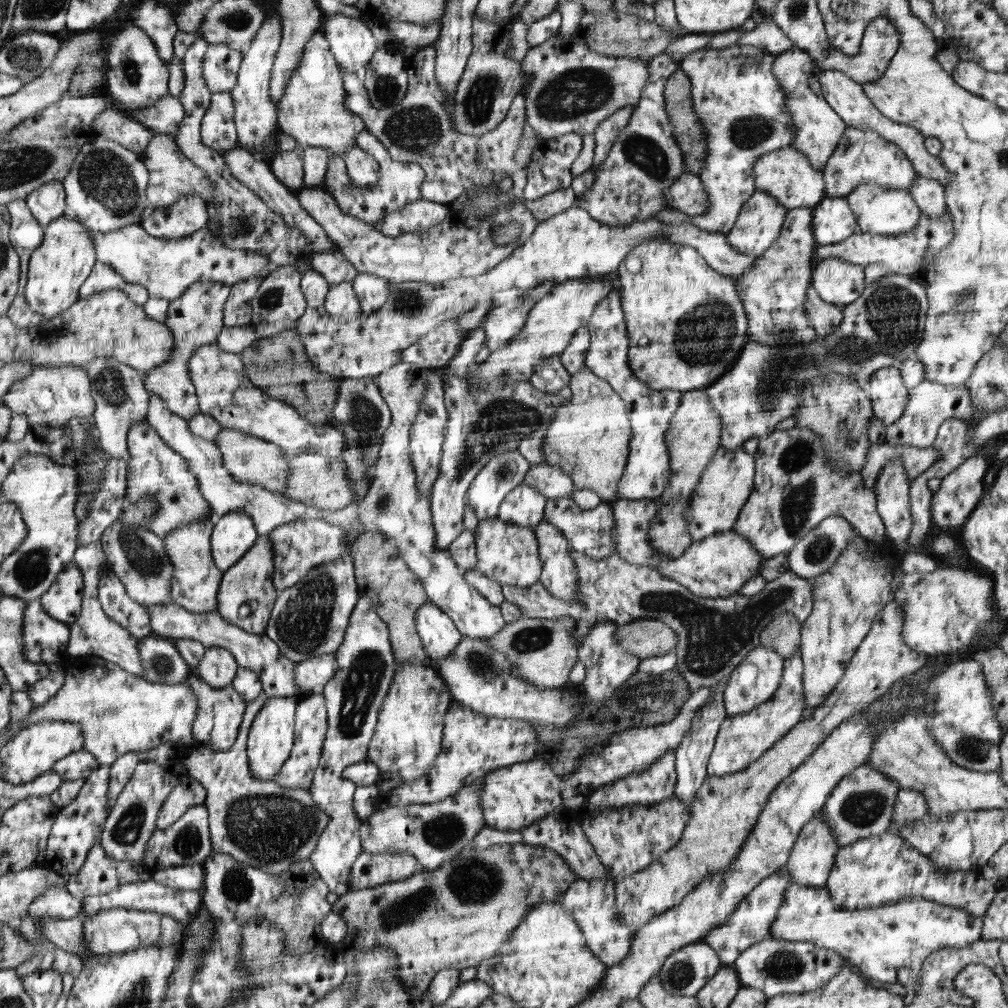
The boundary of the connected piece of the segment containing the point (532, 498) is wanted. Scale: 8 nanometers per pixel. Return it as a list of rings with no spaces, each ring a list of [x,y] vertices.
[[[524,482],[499,506],[497,517],[504,522],[534,529],[543,522],[547,499]]]

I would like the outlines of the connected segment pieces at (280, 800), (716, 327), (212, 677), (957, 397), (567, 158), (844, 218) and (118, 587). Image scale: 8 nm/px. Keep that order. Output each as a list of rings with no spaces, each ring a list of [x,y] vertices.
[[[265,690],[258,694],[254,701],[247,704],[242,722],[238,729],[235,743],[227,750],[220,751],[198,745],[190,749],[187,757],[183,759],[184,771],[194,777],[207,789],[206,804],[210,816],[211,845],[213,852],[230,855],[242,865],[249,864],[252,867],[263,869],[266,872],[288,871],[296,861],[302,860],[305,865],[310,853],[317,845],[319,836],[331,822],[331,816],[320,810],[313,802],[309,788],[284,788],[281,784],[265,781],[255,777],[252,772],[249,756],[247,755],[247,739],[251,729],[251,723],[257,712],[262,709],[268,696]]]
[[[664,239],[642,241],[620,262],[617,277],[630,336],[627,355],[630,357],[631,369],[652,390],[668,389],[681,393],[704,390],[729,370],[750,340],[736,279],[710,268],[695,248],[675,245]]]
[[[212,647],[194,668],[194,672],[212,688],[230,687],[238,668],[235,656],[225,648]]]
[[[928,379],[922,381],[916,388],[909,389],[909,399],[904,410],[904,415],[898,421],[886,426],[885,443],[889,446],[911,445],[915,448],[929,448],[934,445],[937,431],[947,419],[960,419],[966,422],[982,422],[990,413],[976,412],[971,405],[971,396],[968,389],[962,387],[949,387],[930,382]]]
[[[574,132],[542,140],[533,150],[532,161],[527,164],[525,198],[535,201],[571,186],[574,175],[570,173],[570,167],[574,166],[580,150],[582,135]]]
[[[828,197],[813,207],[812,232],[818,245],[836,244],[854,234],[857,219],[845,197]]]
[[[112,572],[100,579],[98,598],[105,615],[125,628],[136,640],[153,634],[150,612],[128,596],[124,584]]]

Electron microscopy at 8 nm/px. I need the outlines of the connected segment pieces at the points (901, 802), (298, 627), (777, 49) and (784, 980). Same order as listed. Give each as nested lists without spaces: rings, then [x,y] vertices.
[[[900,789],[894,803],[891,825],[888,833],[899,836],[902,823],[911,824],[927,813],[928,805],[924,795],[916,789]]]
[[[347,529],[346,532],[347,547],[340,559],[334,559],[332,563],[312,570],[294,586],[284,589],[275,600],[272,617],[264,633],[271,637],[279,645],[283,655],[294,663],[335,653],[342,646],[347,634],[352,611],[359,600],[360,588],[355,579],[356,568],[351,546],[364,532]]]
[[[766,22],[757,25],[755,29],[743,34],[738,43],[757,47],[762,46],[775,56],[795,46],[774,22]]]
[[[767,938],[748,947],[732,968],[742,986],[757,988],[770,999],[780,994],[804,994],[822,988],[844,967],[845,959],[835,950],[822,948],[810,942],[788,942]]]

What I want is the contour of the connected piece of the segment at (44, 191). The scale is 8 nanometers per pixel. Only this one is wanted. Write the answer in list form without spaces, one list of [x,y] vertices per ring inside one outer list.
[[[52,180],[47,185],[40,186],[38,190],[32,191],[25,201],[34,218],[43,228],[68,211],[65,189],[59,180]]]

